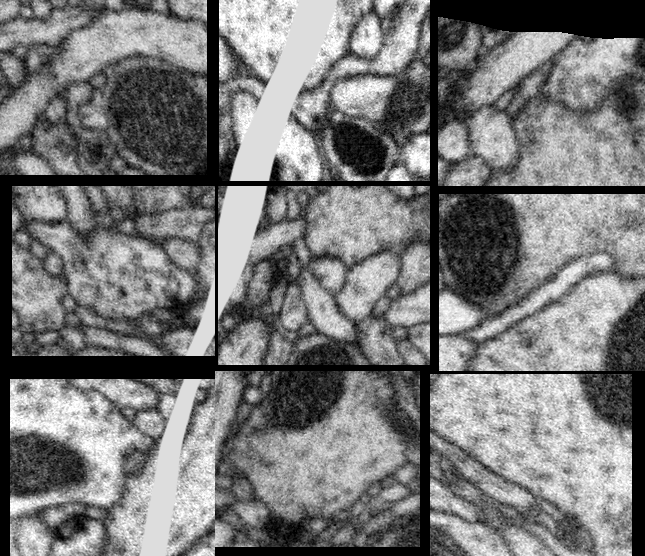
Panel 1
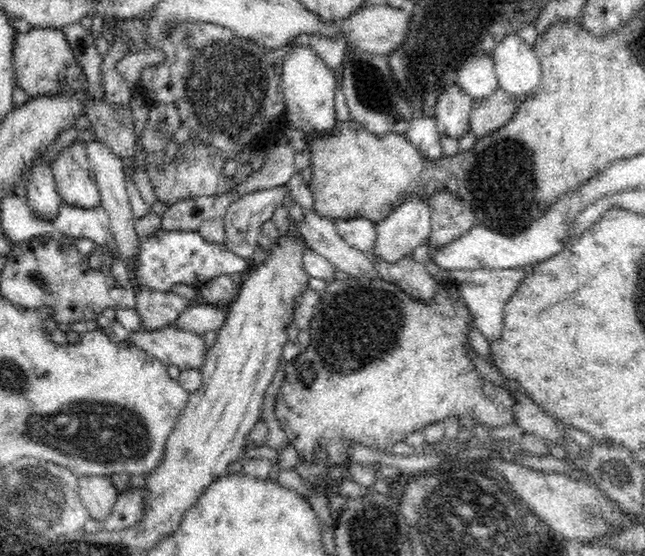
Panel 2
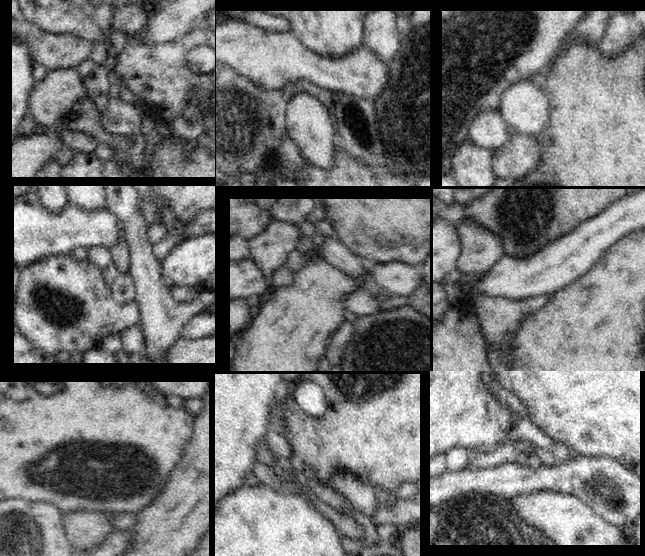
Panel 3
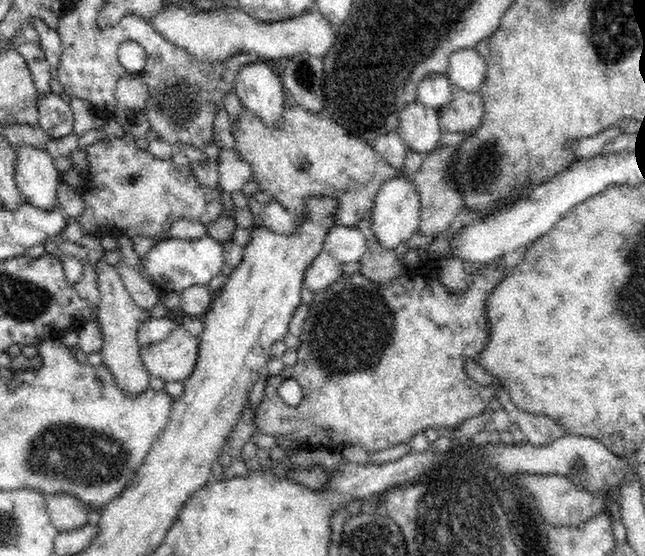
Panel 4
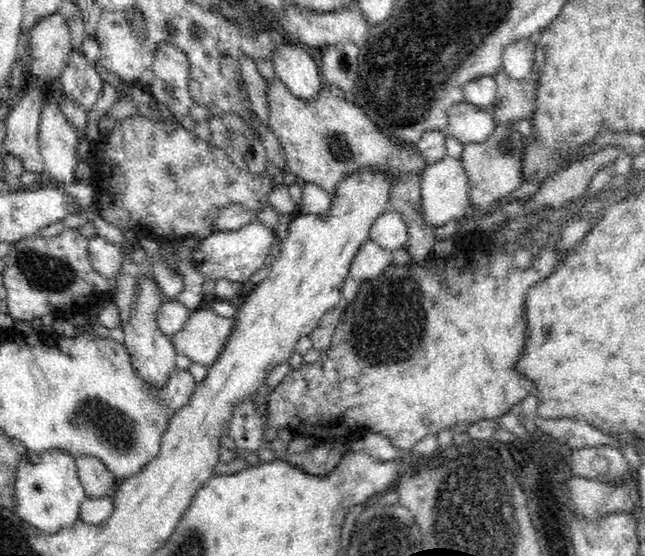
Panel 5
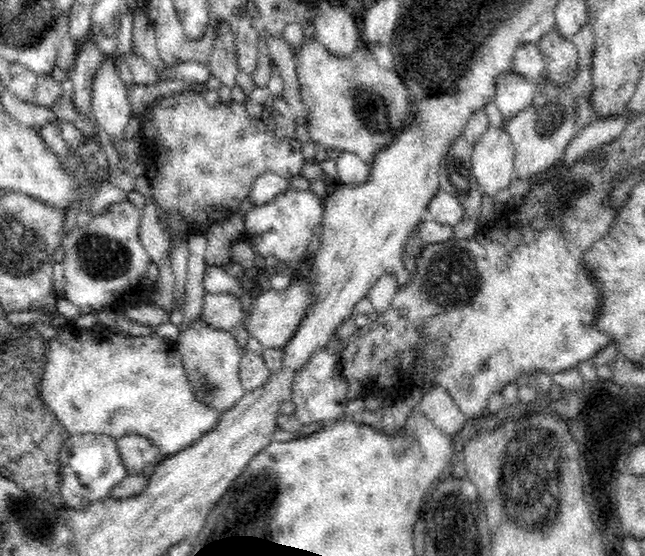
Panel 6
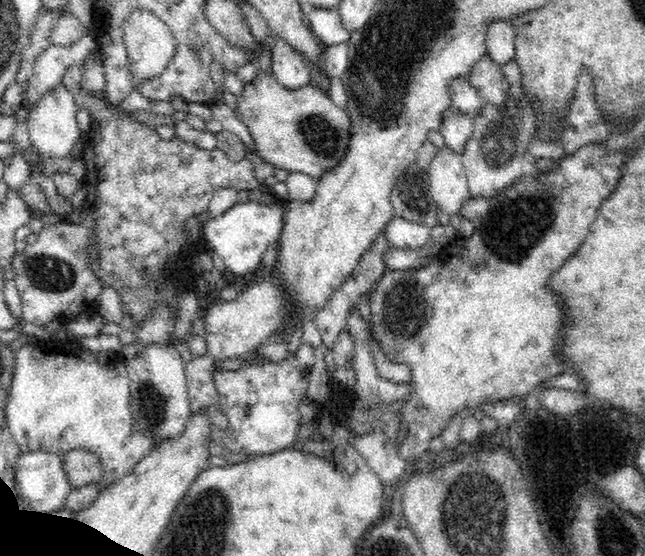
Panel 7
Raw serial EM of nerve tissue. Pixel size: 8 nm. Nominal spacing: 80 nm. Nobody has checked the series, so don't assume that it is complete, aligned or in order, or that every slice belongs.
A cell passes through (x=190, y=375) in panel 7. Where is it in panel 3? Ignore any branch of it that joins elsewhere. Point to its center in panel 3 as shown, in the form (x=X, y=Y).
(x=89, y=446)

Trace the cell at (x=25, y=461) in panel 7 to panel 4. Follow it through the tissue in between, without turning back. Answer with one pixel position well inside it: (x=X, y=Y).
(x=13, y=528)

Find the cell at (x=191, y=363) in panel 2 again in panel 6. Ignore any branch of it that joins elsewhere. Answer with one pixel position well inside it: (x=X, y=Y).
(x=275, y=317)

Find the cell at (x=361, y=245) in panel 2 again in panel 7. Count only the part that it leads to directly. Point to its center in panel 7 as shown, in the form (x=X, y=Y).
(x=401, y=234)

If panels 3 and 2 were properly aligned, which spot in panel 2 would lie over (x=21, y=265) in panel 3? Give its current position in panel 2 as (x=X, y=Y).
(x=14, y=250)

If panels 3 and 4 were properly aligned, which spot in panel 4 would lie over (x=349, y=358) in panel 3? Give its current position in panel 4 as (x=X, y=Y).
(x=300, y=337)

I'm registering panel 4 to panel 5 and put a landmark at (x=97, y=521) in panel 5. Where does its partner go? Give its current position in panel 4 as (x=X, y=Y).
(x=71, y=550)

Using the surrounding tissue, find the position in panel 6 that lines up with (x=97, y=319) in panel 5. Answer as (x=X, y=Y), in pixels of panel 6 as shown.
(x=151, y=310)

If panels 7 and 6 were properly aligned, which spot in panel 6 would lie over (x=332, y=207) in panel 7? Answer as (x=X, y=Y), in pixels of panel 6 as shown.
(x=382, y=188)

